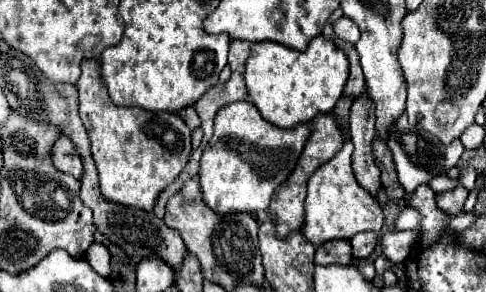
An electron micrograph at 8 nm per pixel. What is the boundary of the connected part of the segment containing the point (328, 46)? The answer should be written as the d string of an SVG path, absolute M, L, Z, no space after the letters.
M322 35L314 37L306 51L296 51L280 43L254 43L250 57L246 59L246 71L244 71L248 95L252 103L258 107L260 115L274 123L276 127L296 127L298 123L312 121L318 113L328 113L334 109L336 101L340 99L346 79L348 79L348 57L344 51L340 51L332 39L326 39Z

